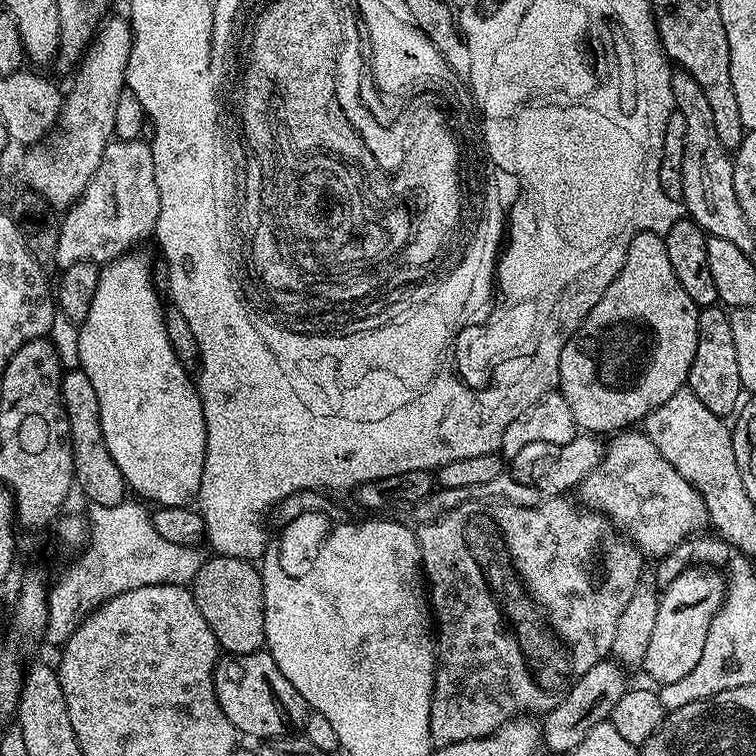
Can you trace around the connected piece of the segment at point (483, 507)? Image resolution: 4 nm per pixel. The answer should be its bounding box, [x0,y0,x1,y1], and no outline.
[416,495,642,745]

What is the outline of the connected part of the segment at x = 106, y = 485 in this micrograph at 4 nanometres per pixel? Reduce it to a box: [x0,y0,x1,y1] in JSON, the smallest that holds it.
[62,367,129,506]

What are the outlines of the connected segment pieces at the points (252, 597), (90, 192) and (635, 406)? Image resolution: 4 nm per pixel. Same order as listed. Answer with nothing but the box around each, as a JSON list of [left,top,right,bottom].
[[190,554,264,656],[56,139,158,269],[558,230,699,434]]

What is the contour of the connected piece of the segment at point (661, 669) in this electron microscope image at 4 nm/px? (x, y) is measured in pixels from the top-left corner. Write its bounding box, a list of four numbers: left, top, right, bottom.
[643,566,725,686]

